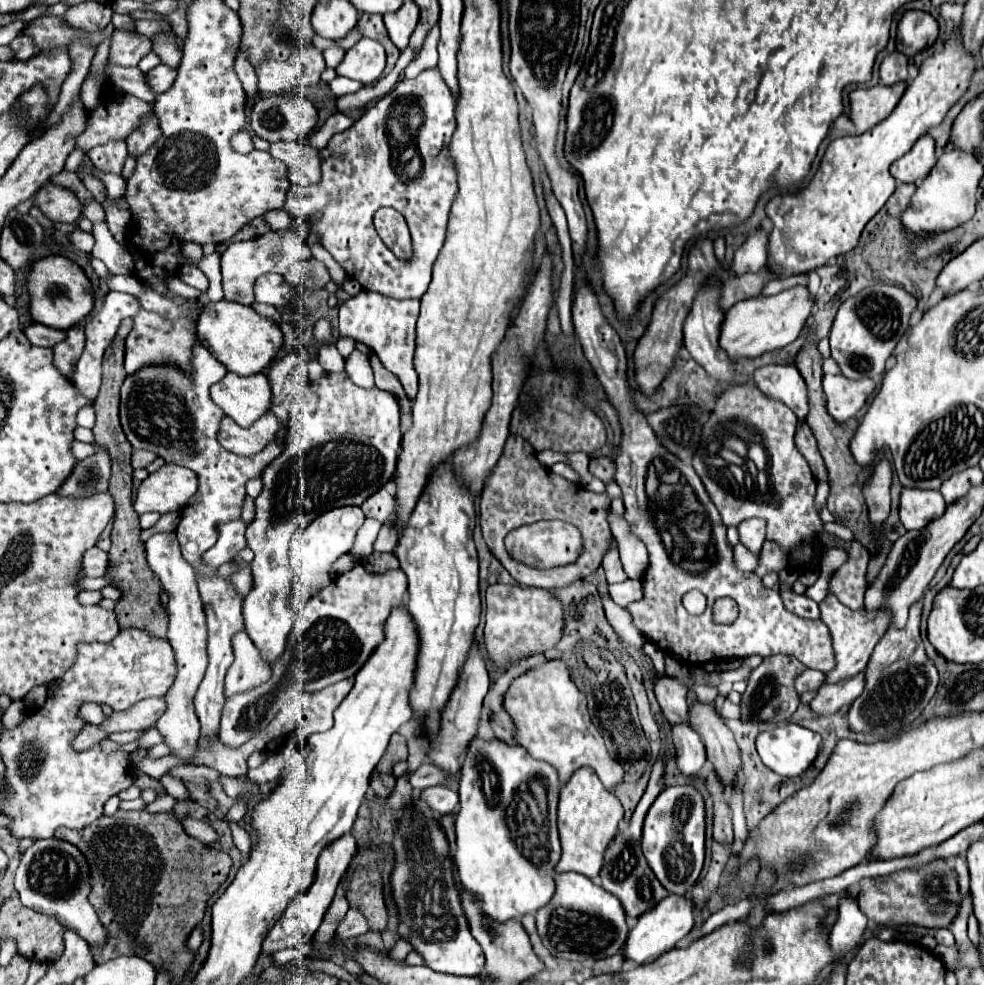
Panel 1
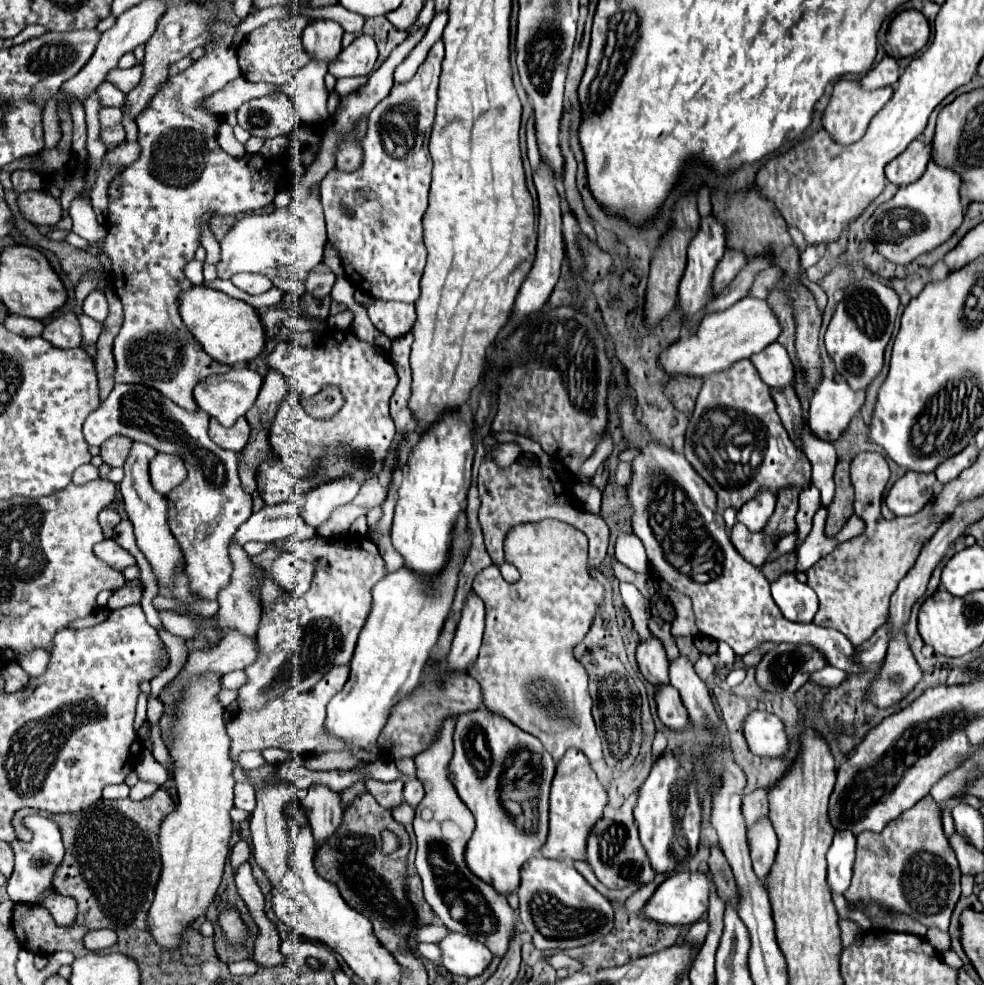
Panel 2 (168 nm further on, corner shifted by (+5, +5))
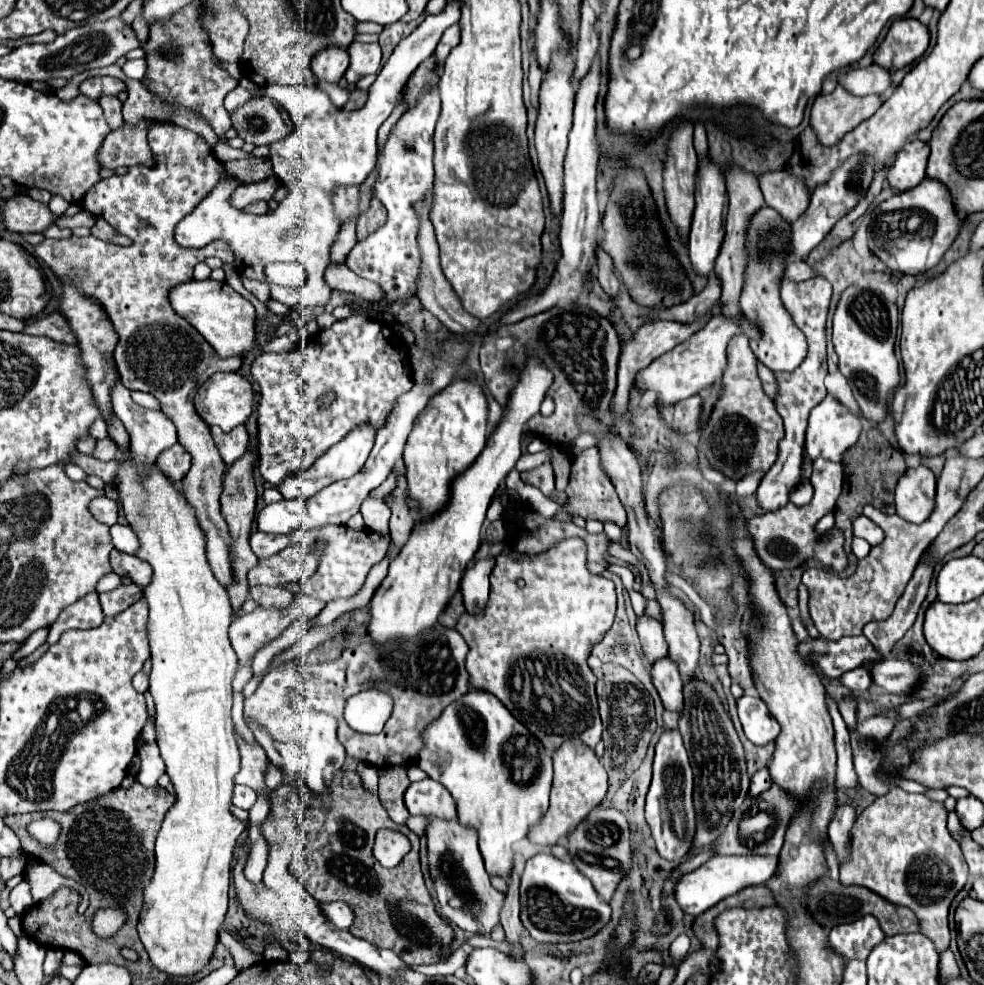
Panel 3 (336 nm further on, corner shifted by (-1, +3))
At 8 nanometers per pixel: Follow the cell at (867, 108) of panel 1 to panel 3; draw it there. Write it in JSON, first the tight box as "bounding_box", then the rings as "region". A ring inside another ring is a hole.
{"bounding_box":[810,86,882,146],"region":[[[842,86],[832,94],[818,94],[810,110],[810,126],[822,146],[838,144],[844,134],[854,130],[860,122],[870,118],[882,100],[878,96],[852,96]]]}

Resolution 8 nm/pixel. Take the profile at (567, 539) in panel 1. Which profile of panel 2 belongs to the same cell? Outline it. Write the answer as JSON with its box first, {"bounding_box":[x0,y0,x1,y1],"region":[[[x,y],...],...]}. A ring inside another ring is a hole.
{"bounding_box":[472,518,604,762],"region":[[[546,518],[540,522],[512,526],[504,538],[504,554],[508,562],[520,570],[520,580],[516,584],[504,582],[496,566],[486,568],[474,580],[474,592],[484,600],[486,606],[484,640],[480,656],[472,668],[472,678],[478,680],[484,690],[484,706],[490,712],[496,712],[516,724],[520,730],[536,736],[556,762],[562,760],[568,748],[578,748],[590,762],[598,762],[604,758],[604,754],[596,724],[590,714],[592,698],[588,694],[588,674],[584,666],[572,656],[572,648],[588,632],[592,616],[604,594],[604,588],[588,574],[588,538],[584,536],[584,532],[566,522]],[[546,682],[554,688],[554,696],[548,698],[548,688],[544,688],[540,696],[544,696],[544,700],[548,702],[542,702],[530,690],[530,686]]]}

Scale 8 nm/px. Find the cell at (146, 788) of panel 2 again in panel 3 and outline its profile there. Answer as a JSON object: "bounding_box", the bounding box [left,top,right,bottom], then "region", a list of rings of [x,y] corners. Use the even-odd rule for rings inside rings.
{"bounding_box":[136,744,166,786],"region":[[[144,744],[138,750],[138,756],[140,756],[142,764],[140,764],[140,770],[136,774],[136,780],[142,786],[156,786],[158,778],[166,772],[162,756],[158,754],[158,746],[156,744]]]}

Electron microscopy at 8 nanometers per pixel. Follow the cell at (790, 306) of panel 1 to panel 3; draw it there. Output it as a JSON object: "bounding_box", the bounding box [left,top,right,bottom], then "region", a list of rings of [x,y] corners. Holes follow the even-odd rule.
{"bounding_box":[634,316,758,406],"region":[[[720,316],[710,318],[708,324],[700,328],[696,334],[692,334],[686,342],[680,342],[678,346],[674,346],[674,350],[662,354],[650,366],[640,370],[634,378],[634,388],[656,392],[658,406],[670,406],[694,394],[700,394],[704,388],[712,386],[716,380],[722,378],[726,368],[726,344],[734,334],[740,332],[746,334],[748,338],[758,338],[758,328],[746,322],[746,318],[742,318],[740,324],[724,320]]]}

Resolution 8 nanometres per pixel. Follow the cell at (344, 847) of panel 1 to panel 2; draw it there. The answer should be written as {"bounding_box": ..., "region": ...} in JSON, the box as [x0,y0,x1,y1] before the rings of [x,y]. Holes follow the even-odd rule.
{"bounding_box":[302,786,342,850],"region":[[[328,786],[308,788],[306,796],[302,798],[306,808],[312,808],[312,834],[316,840],[316,850],[338,830],[342,822],[342,804],[336,792]]]}

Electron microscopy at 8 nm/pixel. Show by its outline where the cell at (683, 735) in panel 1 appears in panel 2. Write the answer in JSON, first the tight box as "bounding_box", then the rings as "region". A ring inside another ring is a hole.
{"bounding_box":[656,688,688,732],"region":[[[658,688],[656,692],[656,704],[658,704],[658,714],[664,726],[668,726],[674,732],[684,732],[688,726],[688,712],[676,692],[676,688]]]}

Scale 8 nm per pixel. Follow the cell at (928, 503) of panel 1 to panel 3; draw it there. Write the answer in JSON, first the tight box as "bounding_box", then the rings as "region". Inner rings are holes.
{"bounding_box":[896,468,936,524],"region":[[[908,468],[896,486],[896,512],[914,524],[924,522],[934,510],[936,476],[930,468]]]}

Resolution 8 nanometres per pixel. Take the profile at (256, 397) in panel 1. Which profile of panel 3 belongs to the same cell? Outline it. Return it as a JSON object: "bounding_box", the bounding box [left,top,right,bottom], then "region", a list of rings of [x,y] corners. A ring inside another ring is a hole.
{"bounding_box":[194,372,252,432],"region":[[[216,372],[212,374],[196,392],[194,396],[194,408],[198,412],[198,416],[208,424],[208,426],[220,426],[224,432],[230,432],[234,426],[244,424],[246,418],[252,412],[252,386],[246,378],[242,378],[240,374],[232,372],[232,374],[224,374],[224,372]]]}

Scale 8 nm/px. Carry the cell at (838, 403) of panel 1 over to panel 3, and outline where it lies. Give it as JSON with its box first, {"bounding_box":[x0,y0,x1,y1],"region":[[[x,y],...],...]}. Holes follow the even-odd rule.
{"bounding_box":[804,396,860,462],"region":[[[832,396],[824,398],[824,402],[820,402],[812,412],[810,412],[810,418],[808,418],[808,430],[806,430],[806,446],[804,446],[804,454],[810,458],[810,460],[816,460],[816,458],[826,458],[826,460],[832,460],[832,462],[840,462],[842,460],[842,454],[854,446],[858,442],[858,436],[860,436],[860,420],[858,416],[848,410],[846,406],[842,406],[838,400],[834,400]]]}

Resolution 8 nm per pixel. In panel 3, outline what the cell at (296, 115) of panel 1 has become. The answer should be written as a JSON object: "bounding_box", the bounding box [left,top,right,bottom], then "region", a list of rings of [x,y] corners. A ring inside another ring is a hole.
{"bounding_box":[232,98,294,146],"region":[[[250,98],[232,112],[232,126],[244,142],[254,146],[268,146],[282,140],[294,128],[286,110],[282,114],[272,98]]]}

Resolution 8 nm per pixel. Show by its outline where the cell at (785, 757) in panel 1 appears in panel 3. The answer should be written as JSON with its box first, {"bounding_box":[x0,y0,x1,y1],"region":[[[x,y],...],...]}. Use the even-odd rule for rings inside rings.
{"bounding_box":[738,694,780,746],"region":[[[744,694],[742,698],[738,698],[738,716],[746,738],[754,744],[762,746],[774,742],[780,734],[778,720],[770,714],[768,706],[758,696]]]}

